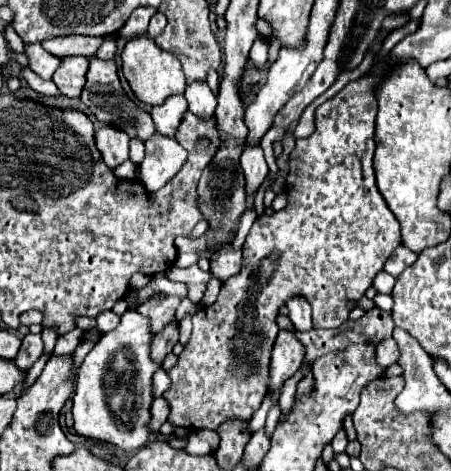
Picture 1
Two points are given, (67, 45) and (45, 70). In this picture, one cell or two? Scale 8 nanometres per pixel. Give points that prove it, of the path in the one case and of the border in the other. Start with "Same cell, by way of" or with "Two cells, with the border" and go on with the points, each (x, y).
Two cells, with the border (41, 43), (46, 52), (50, 52), (50, 54), (58, 56), (58, 58), (61, 59)

